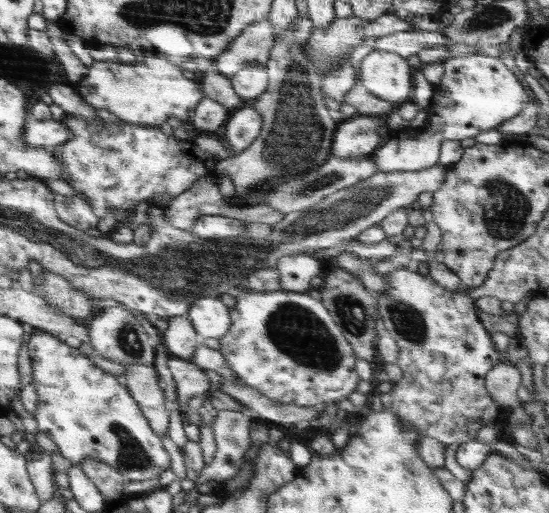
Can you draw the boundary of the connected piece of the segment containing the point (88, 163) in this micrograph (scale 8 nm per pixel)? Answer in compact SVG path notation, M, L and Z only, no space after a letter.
M65 115L61 123L71 132L71 137L54 147L53 155L61 162L63 174L67 176L65 181L76 192L85 196L85 200L99 219L113 210L117 224L121 221L129 222L136 206L144 201L162 211L184 190L192 188L201 176L211 178L219 184L222 173L218 174L215 171L218 159L214 155L203 151L193 141L176 140L174 136L166 136L161 127L133 125L122 119L119 124L102 121L101 125L95 125L83 118L68 115Z

